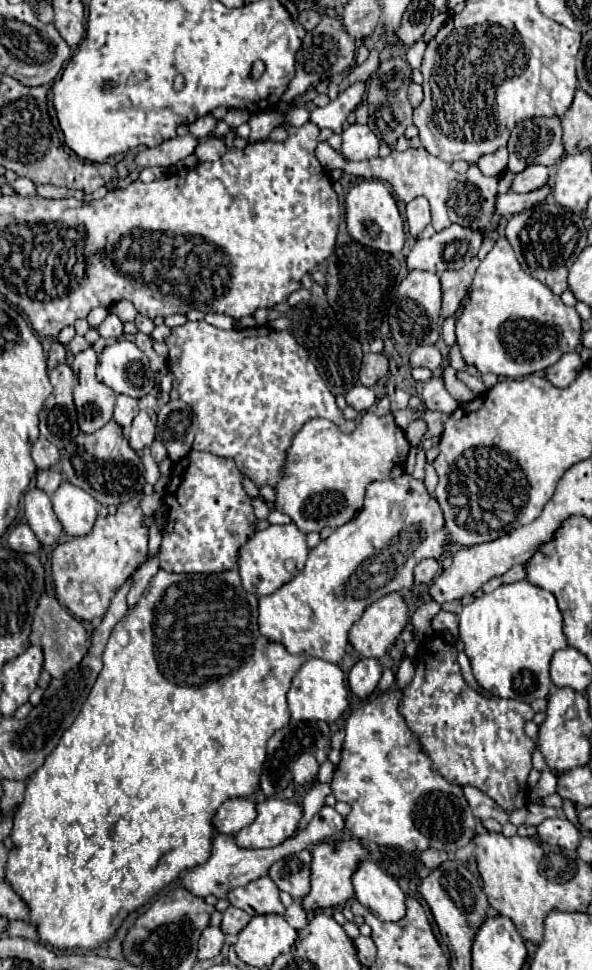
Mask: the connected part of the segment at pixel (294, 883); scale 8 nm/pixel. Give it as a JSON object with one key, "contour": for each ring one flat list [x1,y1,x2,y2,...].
{"contour":[[300,850,284,860,274,862,268,876,280,890,288,892,294,900,300,900,310,890,310,860,310,850]]}

